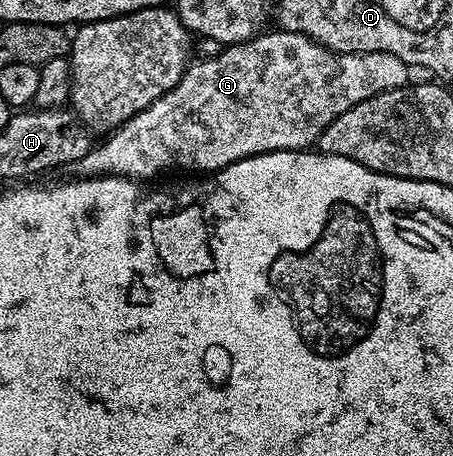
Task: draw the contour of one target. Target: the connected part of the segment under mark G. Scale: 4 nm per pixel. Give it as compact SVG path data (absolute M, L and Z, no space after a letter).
M274 29L268 35L260 34L258 37L248 39L245 43L232 43L224 46L223 51L217 57L212 59L200 58L199 63L192 62L184 71L183 75L173 85L173 89L166 91L153 105L146 107L141 113L137 113L129 121L125 121L120 127L115 128L106 136L103 144L92 146L85 157L81 157L73 165L73 171L79 177L94 177L97 175L124 175L126 179L136 181L155 181L158 175L167 175L170 171L203 171L199 173L214 173L225 170L229 165L241 161L245 157L254 155L264 155L270 151L305 151L314 148L319 142L321 133L345 113L345 109L353 109L361 101L365 101L374 95L380 95L383 91L392 91L395 87L408 86L407 71L408 64L398 59L395 55L389 53L341 53L340 51L330 51L328 47L322 47L317 41L305 37L296 31L284 31Z

